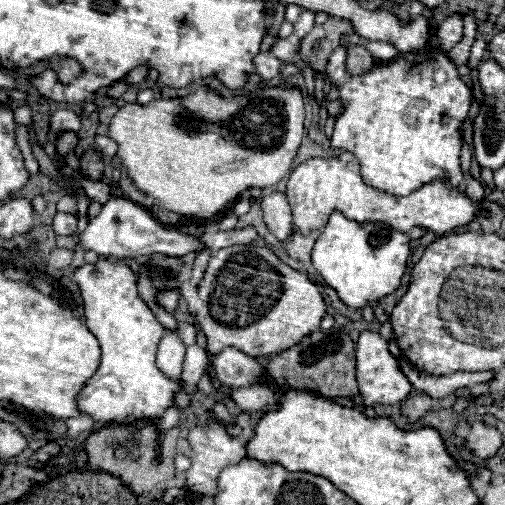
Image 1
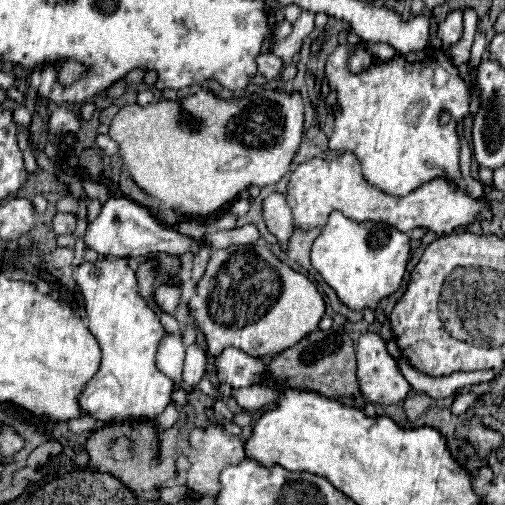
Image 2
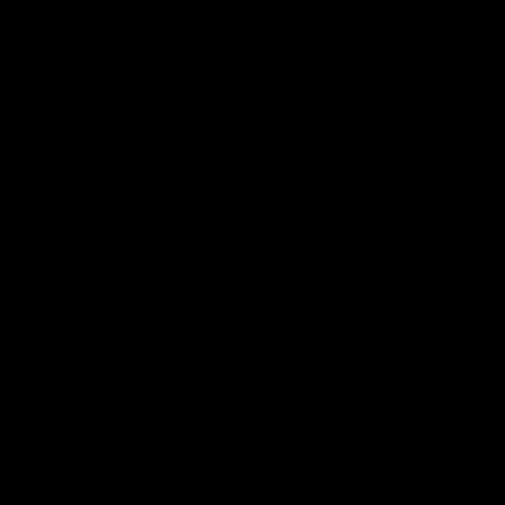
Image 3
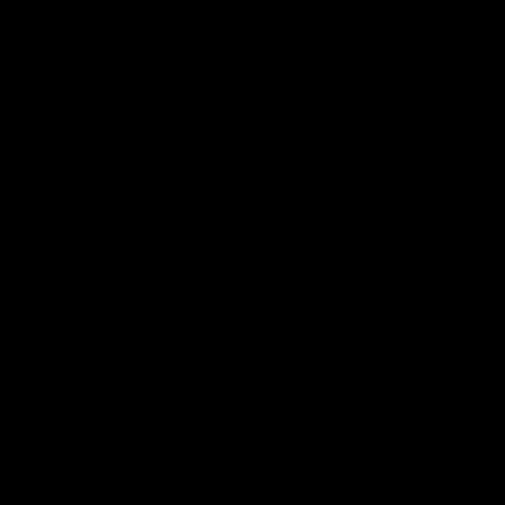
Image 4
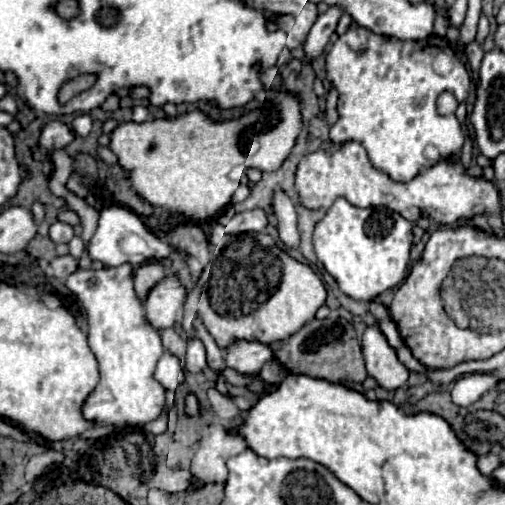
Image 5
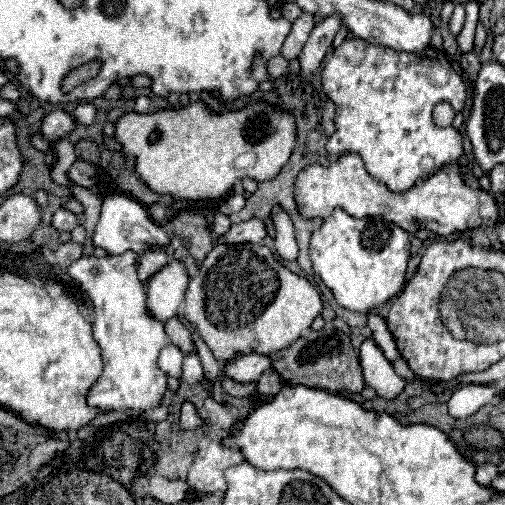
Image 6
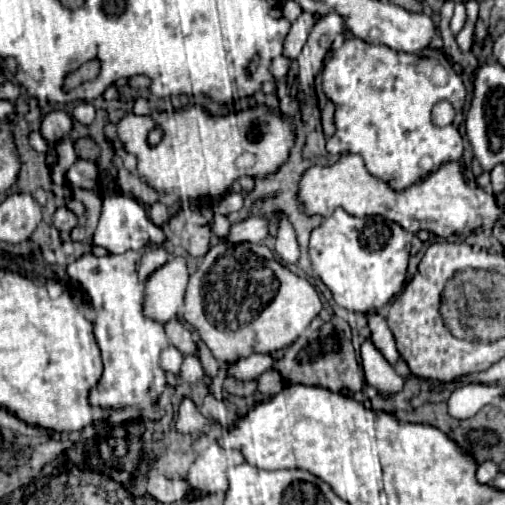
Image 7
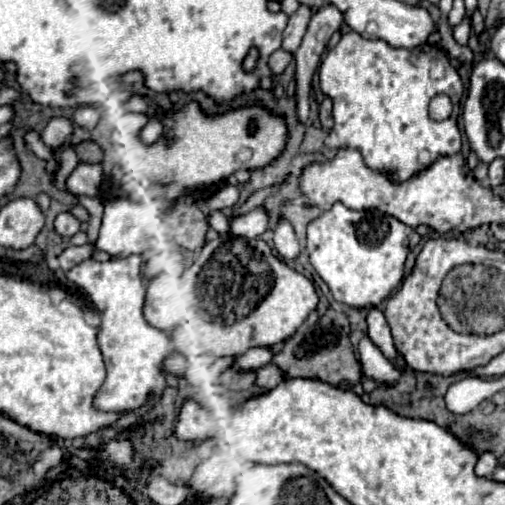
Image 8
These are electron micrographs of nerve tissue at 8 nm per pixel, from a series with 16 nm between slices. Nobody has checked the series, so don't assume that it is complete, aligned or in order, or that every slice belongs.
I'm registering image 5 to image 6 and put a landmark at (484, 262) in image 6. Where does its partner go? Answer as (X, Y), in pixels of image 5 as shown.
(487, 251)

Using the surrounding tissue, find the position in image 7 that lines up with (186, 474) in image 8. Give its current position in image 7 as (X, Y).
(184, 469)

